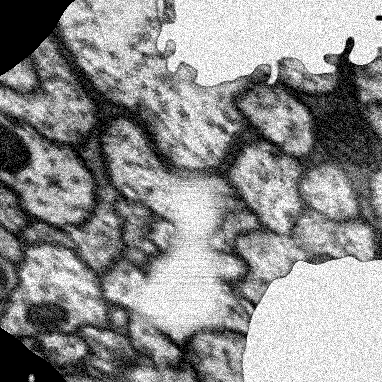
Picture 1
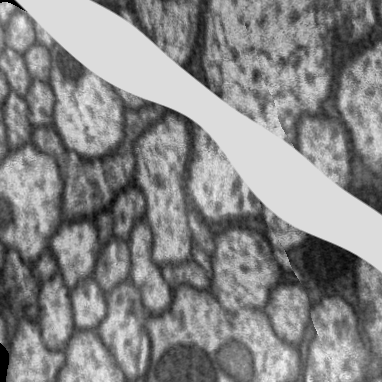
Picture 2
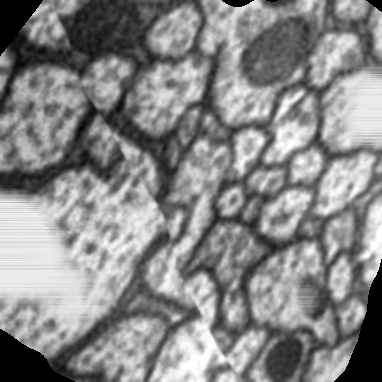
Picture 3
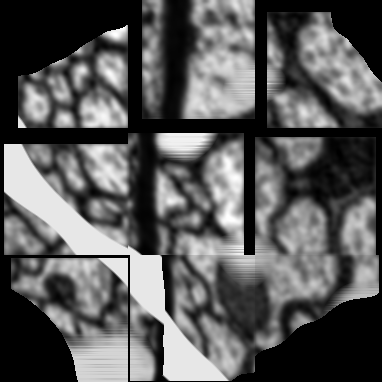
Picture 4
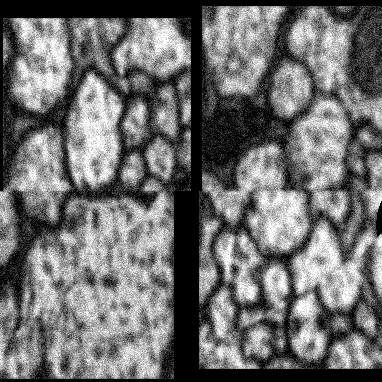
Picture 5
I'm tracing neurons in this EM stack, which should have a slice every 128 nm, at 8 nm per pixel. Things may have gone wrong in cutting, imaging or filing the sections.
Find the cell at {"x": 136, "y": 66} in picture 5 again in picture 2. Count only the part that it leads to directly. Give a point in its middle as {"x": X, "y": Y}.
{"x": 20, "y": 199}

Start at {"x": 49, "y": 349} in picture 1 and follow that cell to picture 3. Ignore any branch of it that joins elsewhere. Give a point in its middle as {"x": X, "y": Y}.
{"x": 341, "y": 274}

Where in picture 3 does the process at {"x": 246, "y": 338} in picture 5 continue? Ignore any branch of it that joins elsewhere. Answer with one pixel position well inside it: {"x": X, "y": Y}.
{"x": 232, "y": 199}

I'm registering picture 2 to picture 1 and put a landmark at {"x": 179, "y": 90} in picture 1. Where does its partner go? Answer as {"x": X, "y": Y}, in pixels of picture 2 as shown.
{"x": 264, "y": 104}

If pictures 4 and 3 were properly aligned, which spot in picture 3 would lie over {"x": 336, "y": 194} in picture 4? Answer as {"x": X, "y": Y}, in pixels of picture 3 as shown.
{"x": 138, "y": 21}

